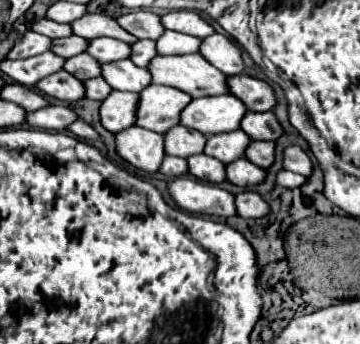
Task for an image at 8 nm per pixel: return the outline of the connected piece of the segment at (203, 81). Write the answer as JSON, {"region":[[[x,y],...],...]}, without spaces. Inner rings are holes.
{"region":[[[200,54],[158,56],[154,62],[150,62],[148,72],[152,76],[152,84],[184,90],[192,98],[228,94],[226,76]]]}

